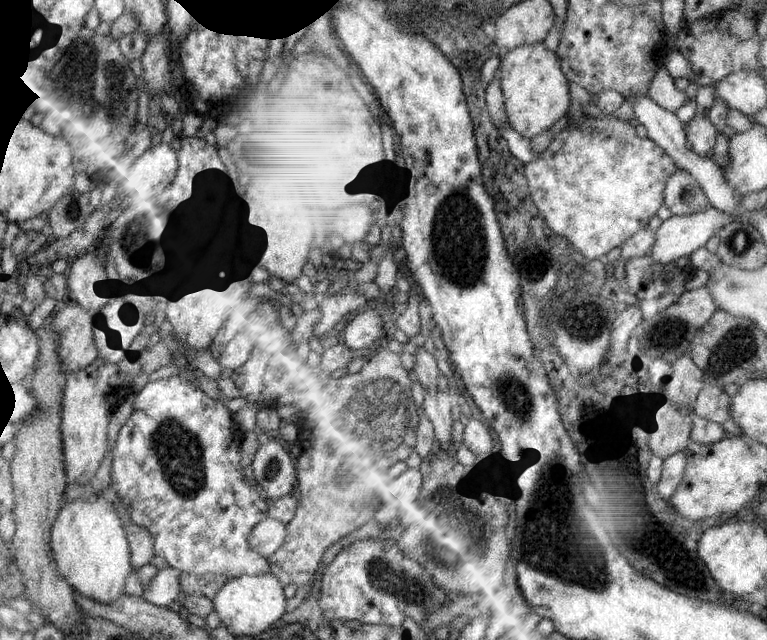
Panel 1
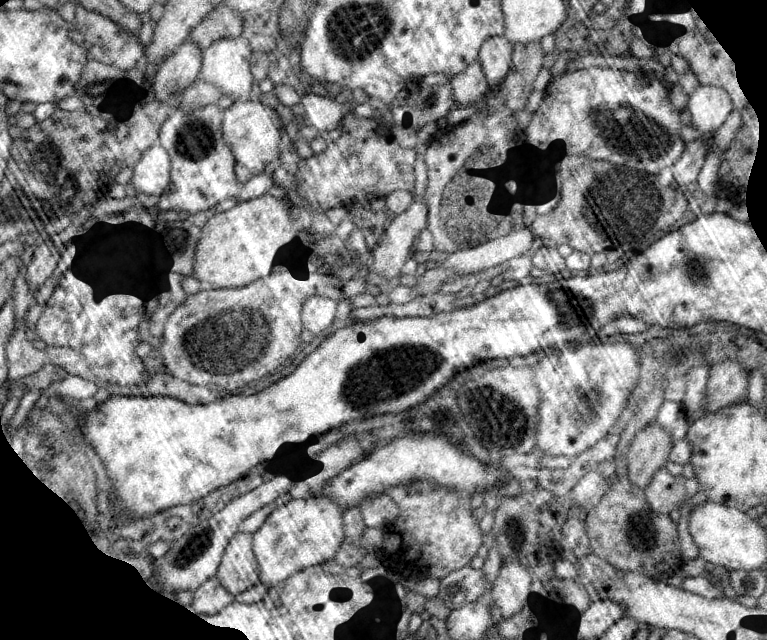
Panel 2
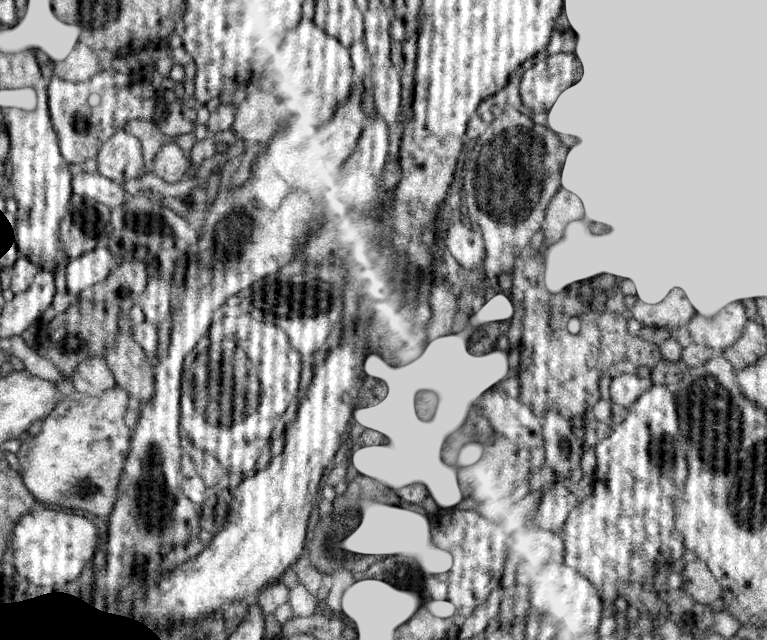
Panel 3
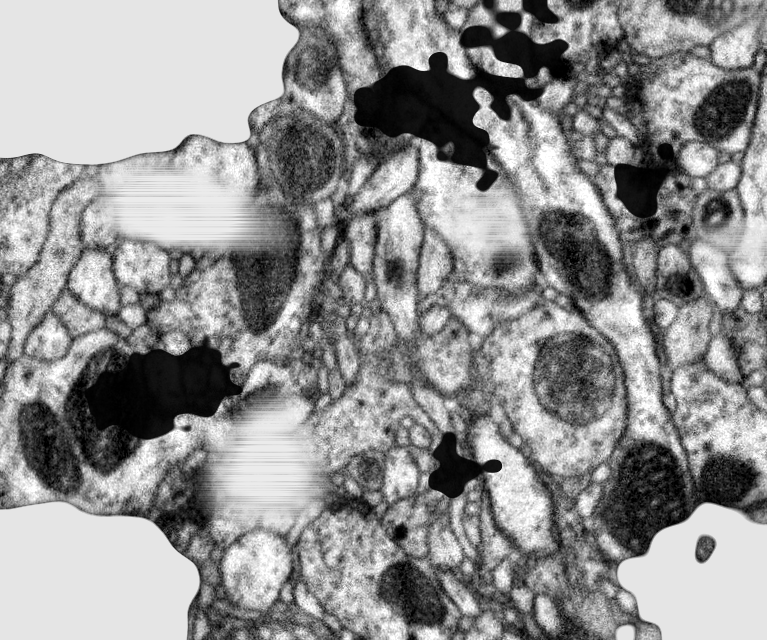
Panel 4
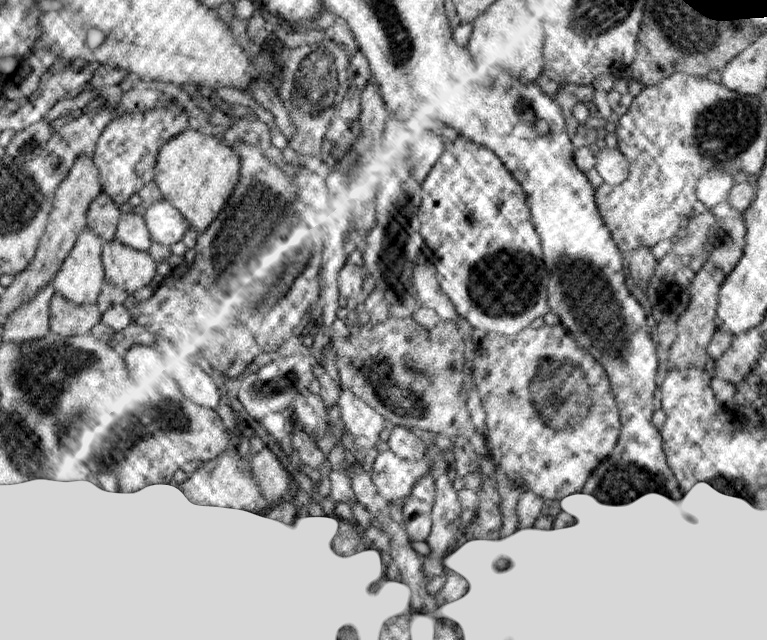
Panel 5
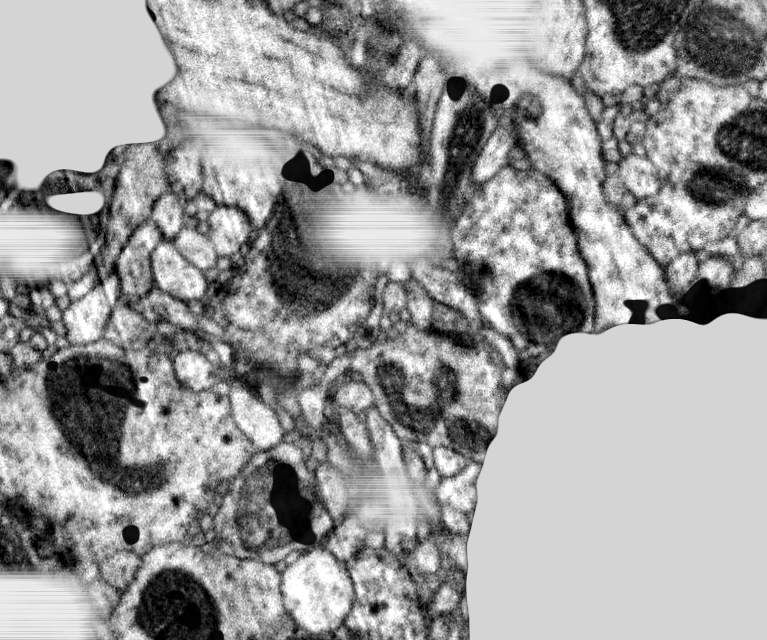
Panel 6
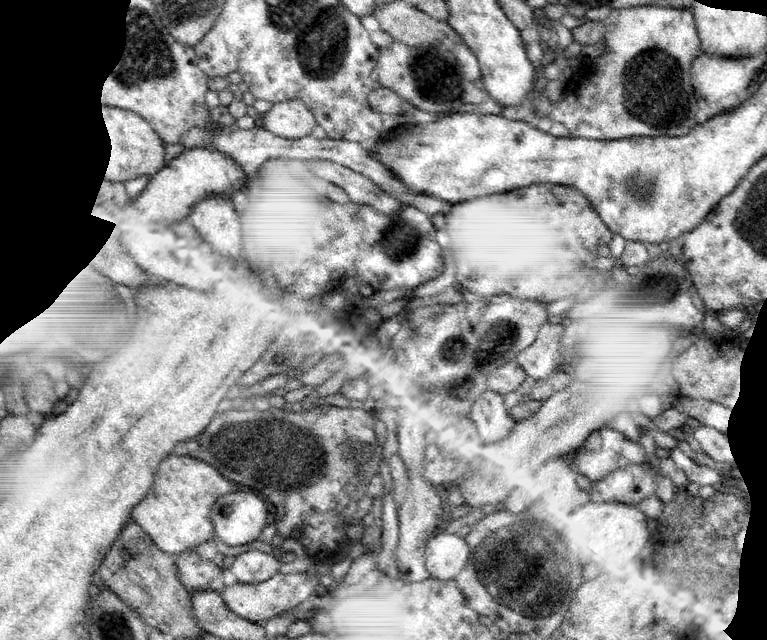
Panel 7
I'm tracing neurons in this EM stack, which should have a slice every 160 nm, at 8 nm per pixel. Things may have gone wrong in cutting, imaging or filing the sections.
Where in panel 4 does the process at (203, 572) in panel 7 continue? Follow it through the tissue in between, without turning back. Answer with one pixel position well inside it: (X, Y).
(100, 231)

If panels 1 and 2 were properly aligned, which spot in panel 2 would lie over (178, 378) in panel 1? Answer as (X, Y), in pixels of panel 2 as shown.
(312, 62)

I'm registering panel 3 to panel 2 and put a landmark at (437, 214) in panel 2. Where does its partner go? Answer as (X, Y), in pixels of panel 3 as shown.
(477, 412)

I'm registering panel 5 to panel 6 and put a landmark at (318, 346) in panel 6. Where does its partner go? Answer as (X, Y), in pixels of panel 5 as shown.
(277, 318)

